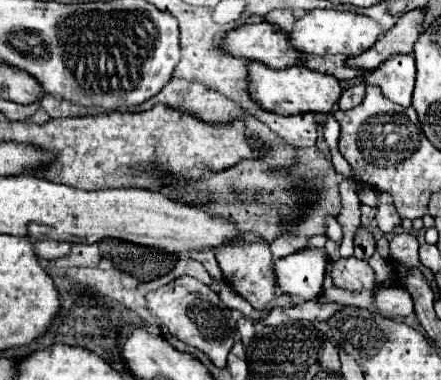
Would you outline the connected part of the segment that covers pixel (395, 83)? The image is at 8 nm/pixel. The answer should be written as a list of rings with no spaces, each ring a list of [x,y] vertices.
[[[409,53],[391,55],[369,77],[367,83],[379,85],[383,95],[401,107],[411,105],[415,85],[415,59]]]

